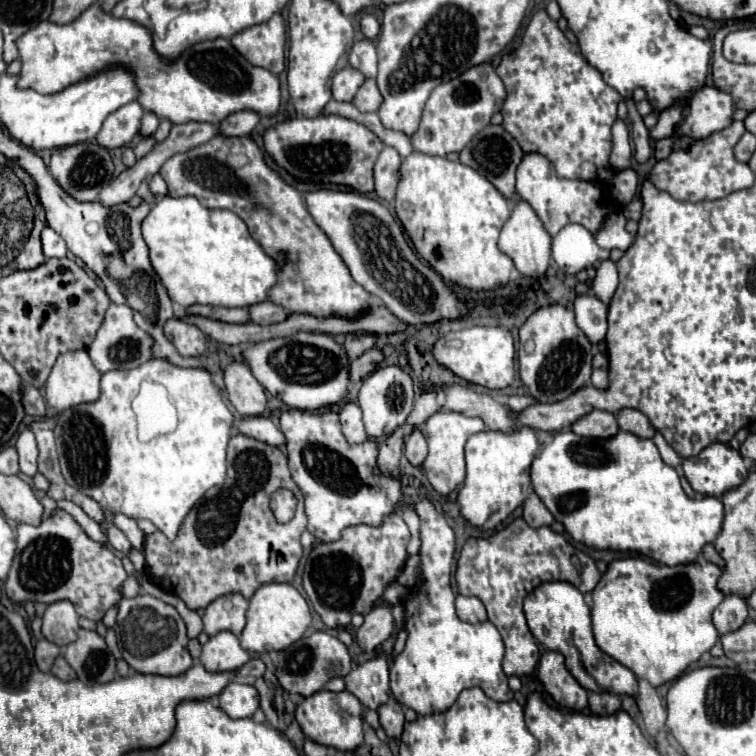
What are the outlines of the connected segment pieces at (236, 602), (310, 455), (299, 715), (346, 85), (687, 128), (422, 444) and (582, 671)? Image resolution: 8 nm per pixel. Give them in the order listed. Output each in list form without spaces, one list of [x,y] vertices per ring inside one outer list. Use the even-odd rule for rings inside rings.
[[[228,594],[216,598],[212,604],[208,604],[202,616],[204,632],[208,636],[214,636],[222,630],[230,630],[232,634],[240,636],[246,622],[246,610],[248,610],[248,600],[240,594]]]
[[[330,408],[326,410],[288,410],[282,412],[280,428],[288,438],[288,466],[292,480],[304,494],[308,532],[312,532],[320,542],[334,542],[340,538],[342,530],[348,526],[368,524],[380,526],[386,516],[396,512],[396,504],[402,500],[402,482],[392,474],[384,474],[378,468],[378,444],[376,440],[366,440],[362,444],[348,444],[342,430],[338,414]]]
[[[348,690],[332,694],[332,692],[318,692],[310,698],[306,698],[304,702],[298,704],[296,708],[296,720],[302,728],[302,732],[312,738],[318,744],[324,746],[334,746],[338,750],[349,751],[358,748],[364,742],[364,732],[362,729],[362,704],[360,700],[356,700],[356,696],[352,696]],[[352,721],[352,726],[351,726]],[[352,727],[352,729],[350,729]]]
[[[346,66],[344,70],[336,72],[332,78],[332,96],[338,102],[350,102],[356,96],[356,92],[364,80],[366,80],[366,76],[362,72],[356,72],[354,68]]]
[[[704,86],[694,94],[684,122],[676,128],[676,136],[690,136],[696,140],[708,138],[732,124],[732,114],[732,96],[720,88]]]
[[[416,428],[410,436],[404,438],[404,454],[406,458],[414,464],[414,466],[422,466],[426,454],[428,454],[428,446],[426,446],[426,438],[424,434]]]
[[[544,582],[534,588],[524,600],[524,612],[534,638],[548,650],[562,652],[566,656],[566,668],[574,674],[574,678],[592,692],[614,692],[638,696],[638,678],[636,674],[604,654],[592,634],[590,608],[584,602],[582,592],[568,582]]]

